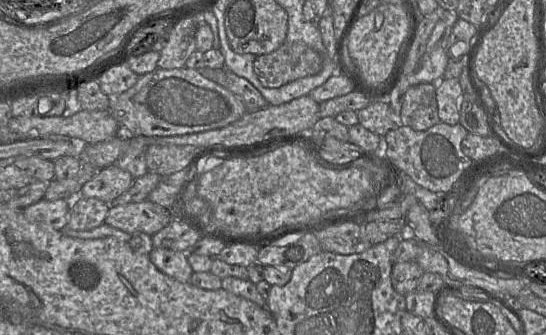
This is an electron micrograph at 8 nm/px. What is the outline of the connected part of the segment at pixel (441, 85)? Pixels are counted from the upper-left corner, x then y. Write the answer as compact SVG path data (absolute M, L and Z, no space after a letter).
M457 78L442 79L432 83L436 88L438 116L442 123L456 125L459 123L459 104L462 89Z

